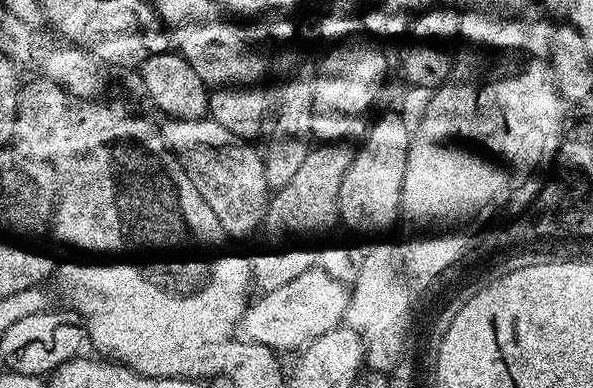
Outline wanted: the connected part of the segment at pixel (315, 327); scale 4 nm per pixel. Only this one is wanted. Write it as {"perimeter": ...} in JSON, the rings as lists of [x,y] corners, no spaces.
{"perimeter":[[[320,266],[308,269],[294,282],[259,297],[242,318],[241,333],[250,344],[261,345],[284,355],[304,350],[321,337],[332,336],[343,324],[348,309],[348,290],[321,272]]]}

